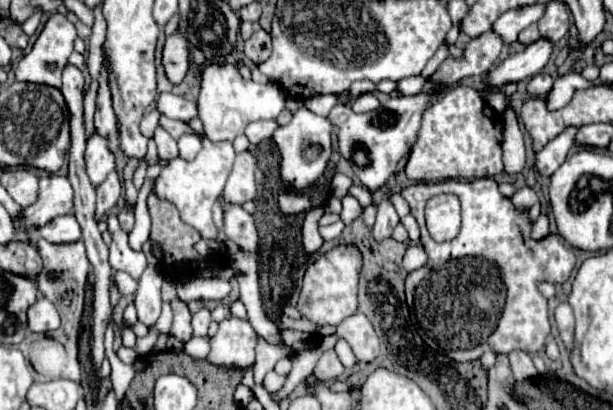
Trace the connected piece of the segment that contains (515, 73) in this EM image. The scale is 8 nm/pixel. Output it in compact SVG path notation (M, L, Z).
M539 39L527 45L525 51L509 55L493 71L487 73L485 77L487 89L501 89L507 83L515 83L537 75L549 61L551 53L553 53L553 43L547 39Z

